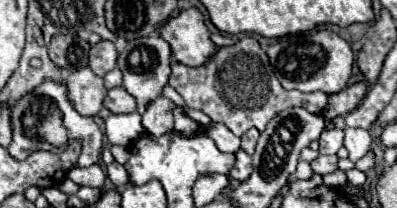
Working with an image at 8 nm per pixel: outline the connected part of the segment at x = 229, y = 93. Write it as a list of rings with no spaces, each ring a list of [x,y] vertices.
[[[246,36],[232,46],[218,48],[216,54],[198,68],[172,62],[172,74],[168,84],[184,98],[188,108],[202,110],[214,122],[228,126],[236,136],[242,136],[250,128],[258,128],[262,132],[266,124],[286,108],[300,106],[312,114],[322,114],[328,102],[328,94],[324,92],[304,94],[282,88],[282,84],[276,80],[276,74],[272,72],[266,52],[252,36]]]

